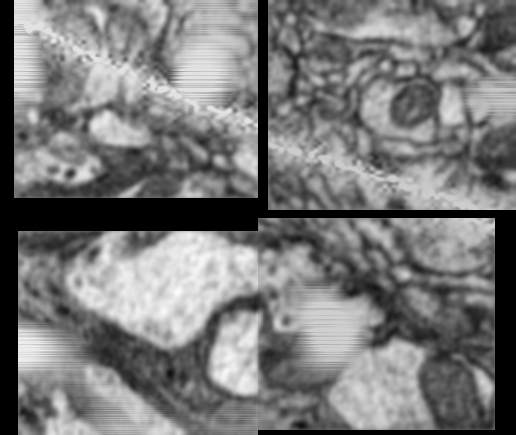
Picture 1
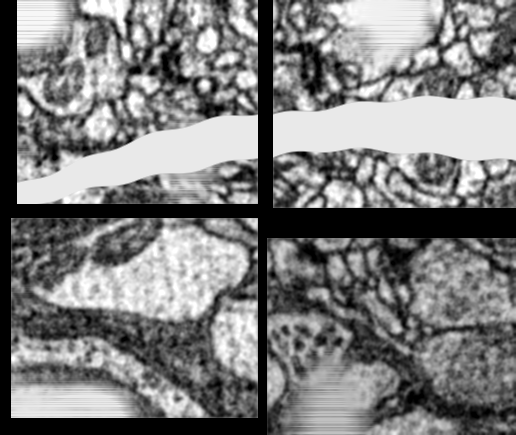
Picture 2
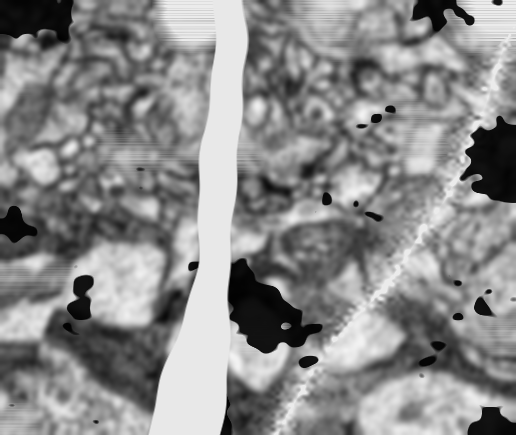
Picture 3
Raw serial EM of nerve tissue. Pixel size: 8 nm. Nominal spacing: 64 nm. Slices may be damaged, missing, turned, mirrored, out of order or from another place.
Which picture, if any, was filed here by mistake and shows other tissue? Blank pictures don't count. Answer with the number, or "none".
none

